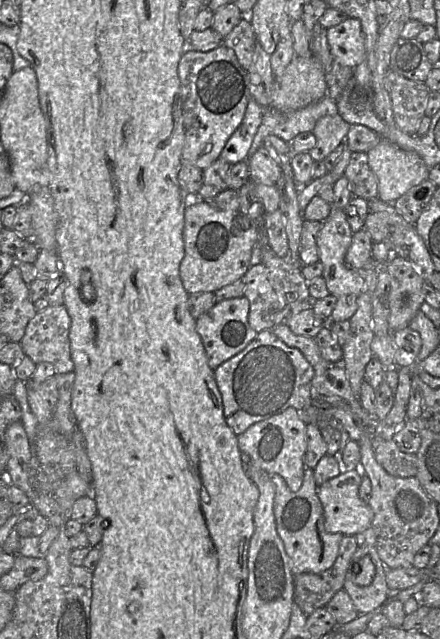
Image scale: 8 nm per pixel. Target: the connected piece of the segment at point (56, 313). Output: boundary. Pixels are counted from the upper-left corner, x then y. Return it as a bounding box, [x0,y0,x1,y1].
[19,304,72,375]

